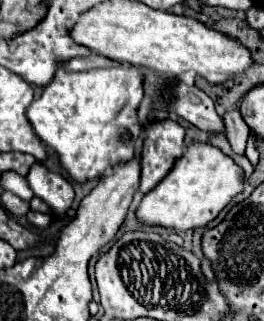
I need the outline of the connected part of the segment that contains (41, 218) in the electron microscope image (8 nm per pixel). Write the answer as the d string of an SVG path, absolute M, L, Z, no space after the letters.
M30 211L30 213L26 215L26 219L28 219L28 223L30 223L34 229L46 229L46 227L50 225L50 221L52 221L50 215L46 215L46 213L34 213L34 211Z

